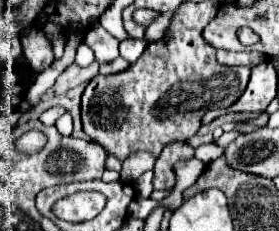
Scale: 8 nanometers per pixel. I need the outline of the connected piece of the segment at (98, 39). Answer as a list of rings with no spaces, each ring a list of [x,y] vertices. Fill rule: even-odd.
[[[100,25],[98,27],[92,27],[88,33],[86,33],[86,45],[94,51],[96,55],[96,61],[100,65],[104,63],[110,63],[118,57],[118,39],[112,37],[106,29],[102,29]]]

